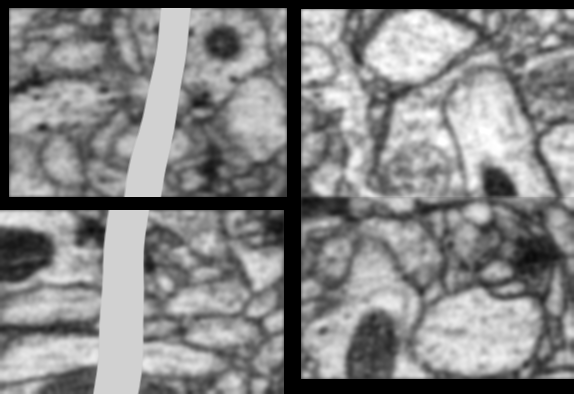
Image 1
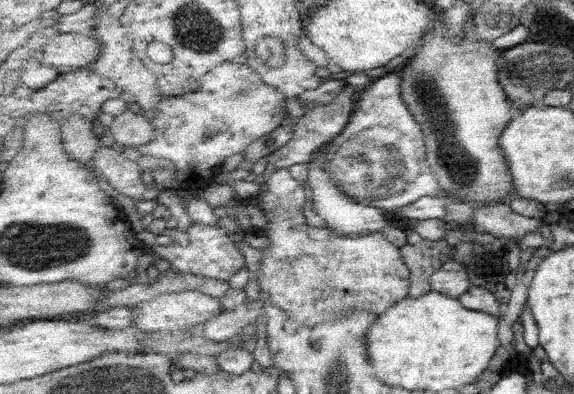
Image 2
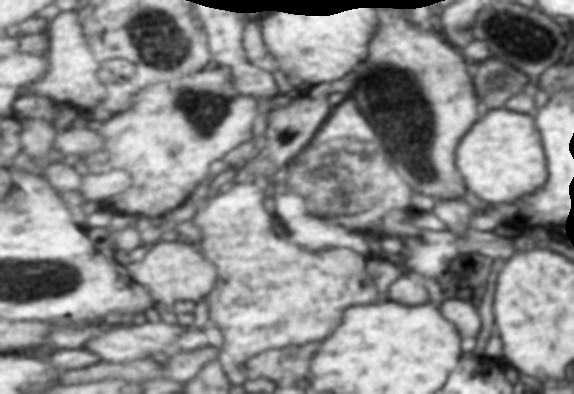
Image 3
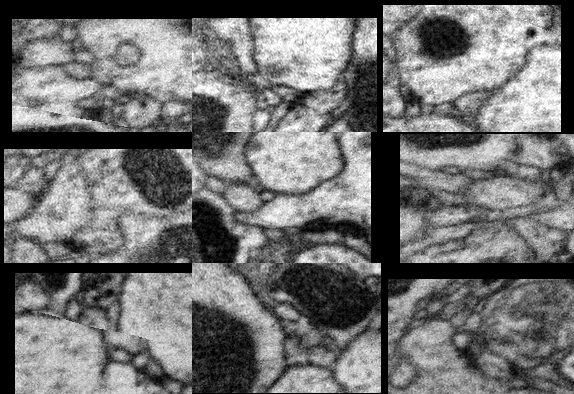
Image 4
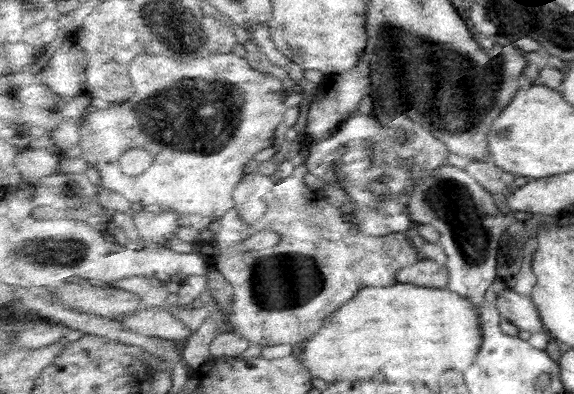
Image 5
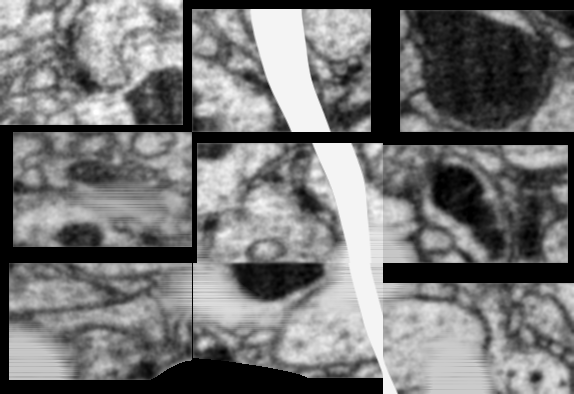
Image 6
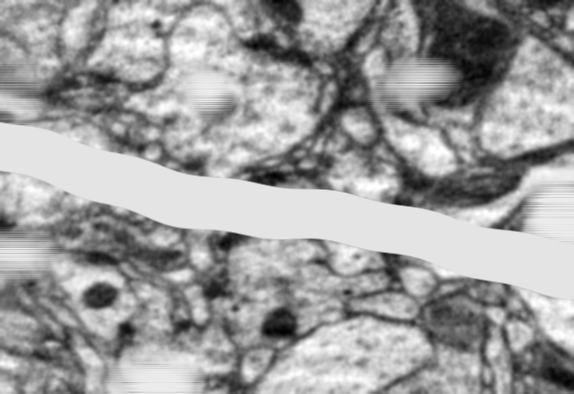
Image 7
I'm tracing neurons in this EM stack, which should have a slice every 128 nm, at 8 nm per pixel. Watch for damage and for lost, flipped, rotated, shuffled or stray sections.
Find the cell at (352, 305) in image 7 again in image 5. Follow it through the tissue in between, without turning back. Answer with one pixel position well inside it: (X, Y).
(430, 274)

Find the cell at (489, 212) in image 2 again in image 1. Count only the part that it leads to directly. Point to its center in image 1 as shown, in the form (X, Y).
(564, 226)

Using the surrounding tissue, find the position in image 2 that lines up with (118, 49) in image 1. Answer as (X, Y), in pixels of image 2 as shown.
(125, 44)

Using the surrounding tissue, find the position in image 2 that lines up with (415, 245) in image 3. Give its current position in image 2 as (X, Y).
(447, 234)

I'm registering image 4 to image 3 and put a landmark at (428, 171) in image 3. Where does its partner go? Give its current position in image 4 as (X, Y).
(226, 167)

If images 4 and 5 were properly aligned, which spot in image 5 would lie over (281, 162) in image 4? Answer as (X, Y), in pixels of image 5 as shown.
(529, 149)

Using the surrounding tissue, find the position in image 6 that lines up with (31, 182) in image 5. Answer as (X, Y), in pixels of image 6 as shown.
(46, 165)

